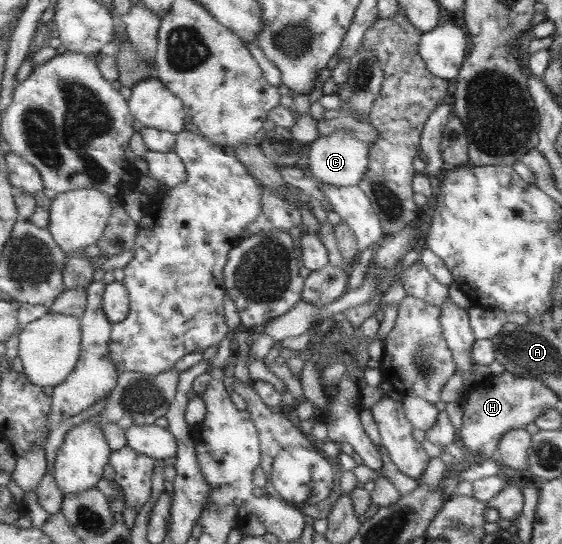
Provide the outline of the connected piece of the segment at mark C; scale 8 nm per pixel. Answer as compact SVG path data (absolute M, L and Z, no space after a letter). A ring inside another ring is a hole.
M334 131L332 135L319 136L308 145L308 167L318 184L322 183L330 187L359 186L360 179L366 171L369 144L357 140L346 131Z

